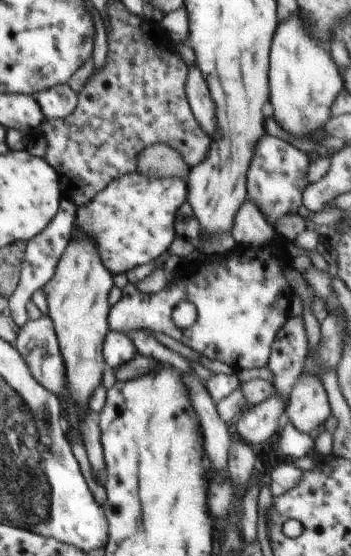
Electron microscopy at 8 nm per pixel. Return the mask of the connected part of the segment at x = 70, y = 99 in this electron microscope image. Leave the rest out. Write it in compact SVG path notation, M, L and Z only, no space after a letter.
M65 83L39 91L35 98L46 119L59 119L67 117L77 107L79 93Z

